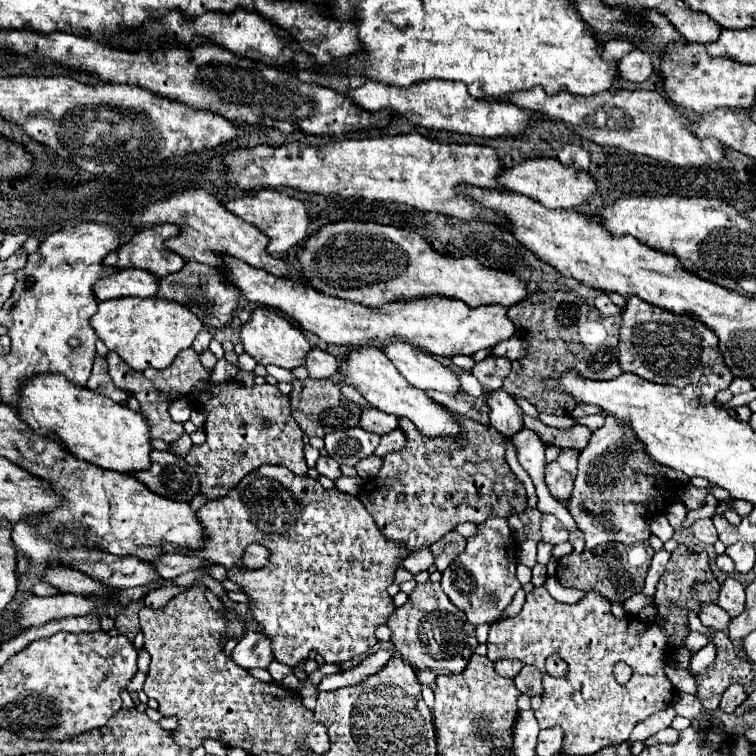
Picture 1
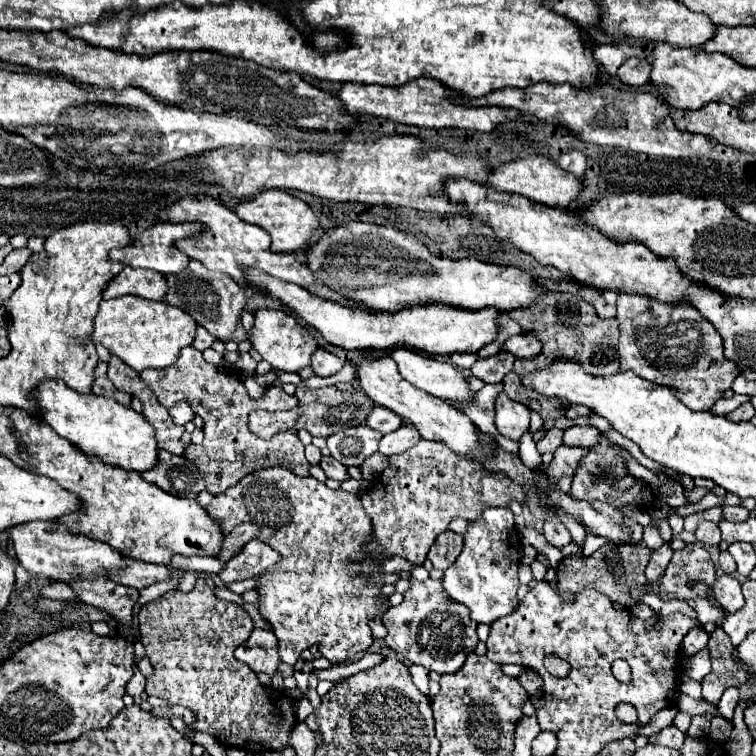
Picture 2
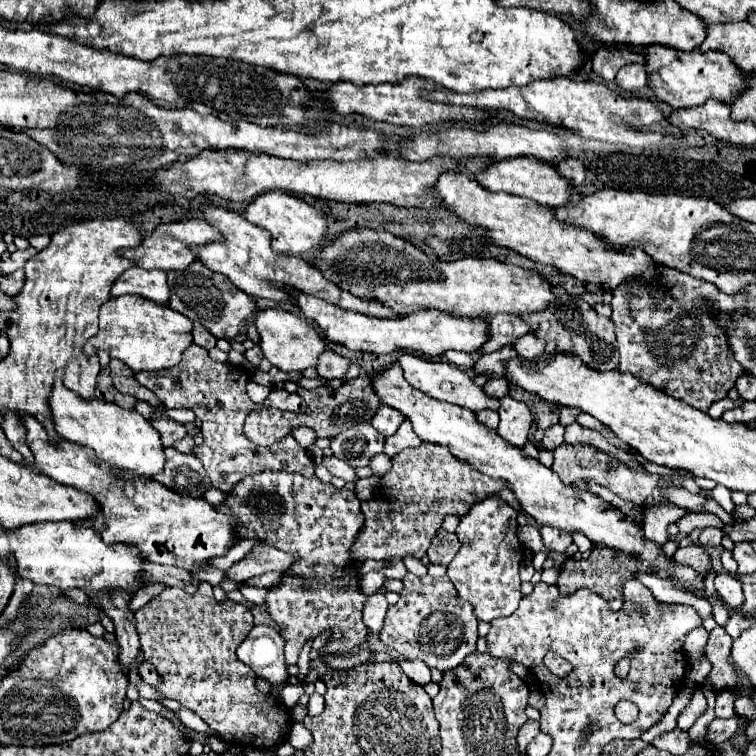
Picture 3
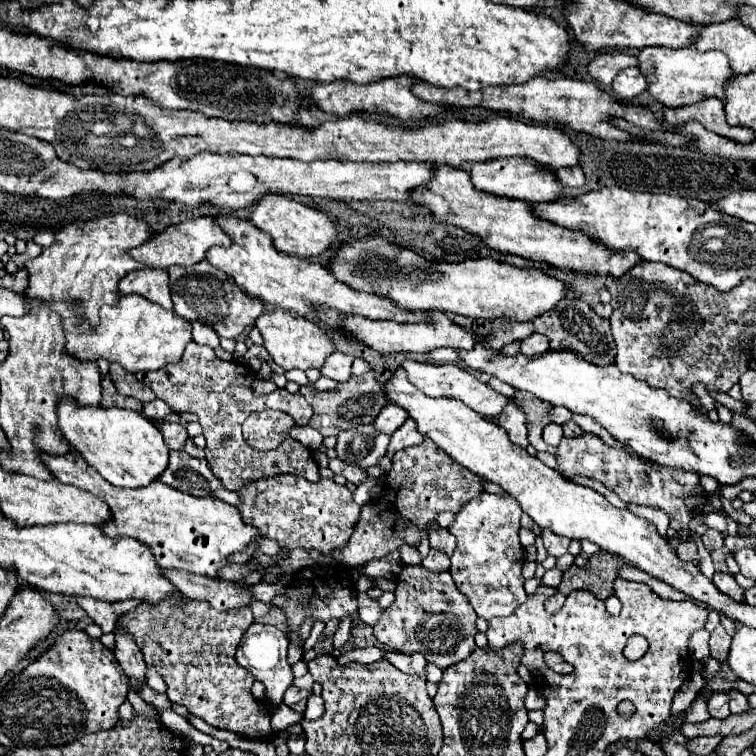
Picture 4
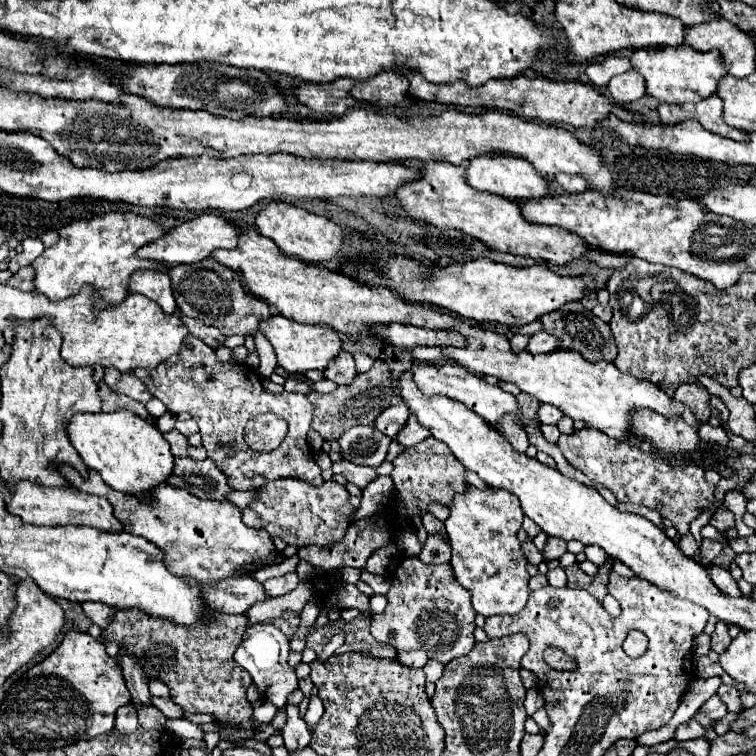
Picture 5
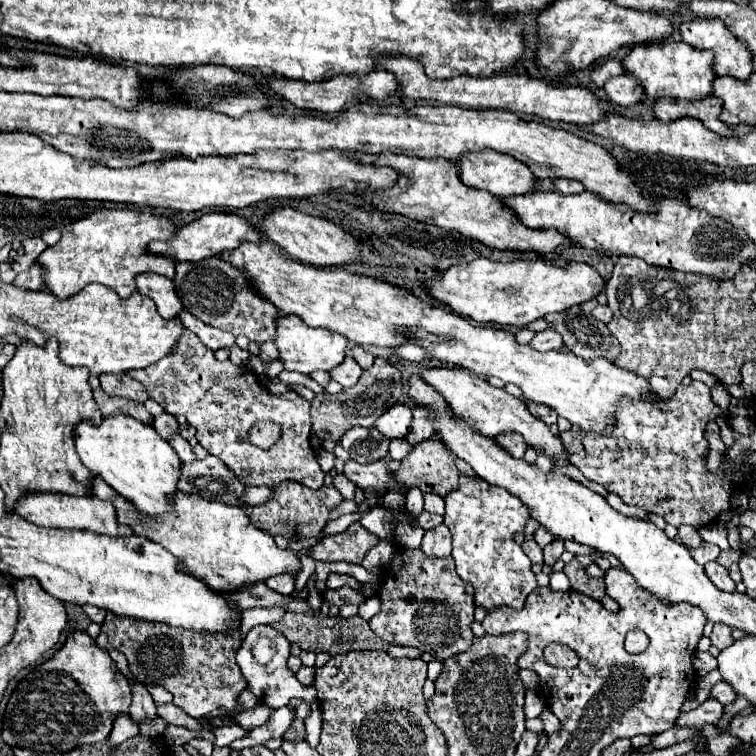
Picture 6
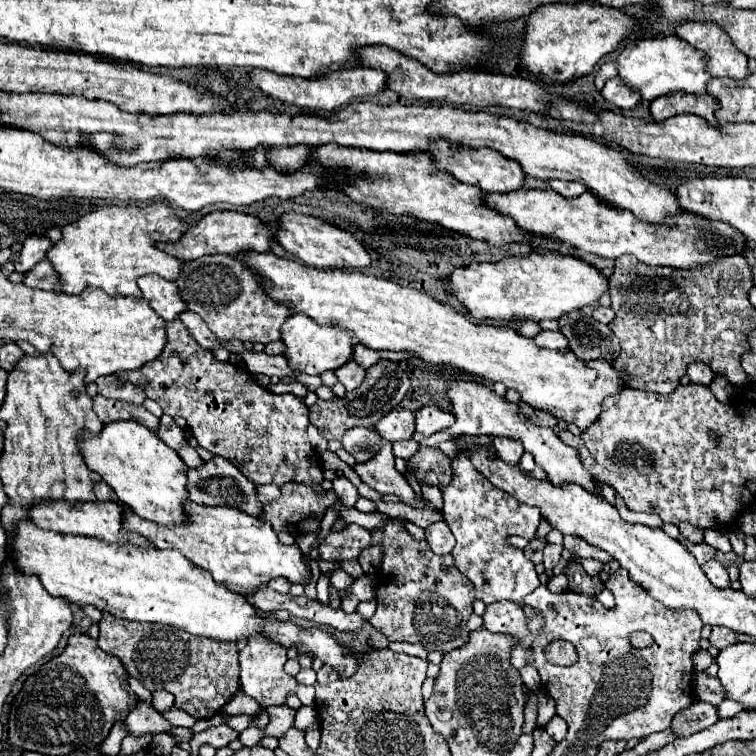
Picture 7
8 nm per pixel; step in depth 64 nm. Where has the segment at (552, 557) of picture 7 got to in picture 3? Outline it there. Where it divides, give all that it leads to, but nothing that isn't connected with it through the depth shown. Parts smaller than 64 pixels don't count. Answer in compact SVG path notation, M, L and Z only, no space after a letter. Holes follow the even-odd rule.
M540 528L540 534L544 540L544 546L560 554L564 554L566 548L572 544L572 536L568 536L566 532L556 532L556 528Z

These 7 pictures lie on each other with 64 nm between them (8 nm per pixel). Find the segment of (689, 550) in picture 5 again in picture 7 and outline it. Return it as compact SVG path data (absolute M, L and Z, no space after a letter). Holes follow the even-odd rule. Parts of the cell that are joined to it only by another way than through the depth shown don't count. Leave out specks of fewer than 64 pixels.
M688 522L680 524L680 534L682 534L688 542L692 542L692 544L700 544L700 542L704 542L704 534L702 534L702 530L696 528L696 526L692 526L692 524L688 524Z

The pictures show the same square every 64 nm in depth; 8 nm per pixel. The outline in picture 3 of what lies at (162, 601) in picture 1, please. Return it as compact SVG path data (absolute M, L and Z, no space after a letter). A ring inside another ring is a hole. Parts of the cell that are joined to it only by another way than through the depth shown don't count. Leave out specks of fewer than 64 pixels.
M202 568L198 572L192 572L192 574L198 580L206 581L212 586L217 586L226 579L225 572L217 568Z

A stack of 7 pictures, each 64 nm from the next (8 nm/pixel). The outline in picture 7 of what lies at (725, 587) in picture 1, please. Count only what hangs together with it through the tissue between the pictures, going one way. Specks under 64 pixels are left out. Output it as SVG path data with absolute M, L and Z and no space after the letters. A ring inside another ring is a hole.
M708 560L708 562L704 562L704 564L702 564L702 570L704 570L704 574L712 580L712 584L718 584L718 588L730 586L728 572L726 572L726 568L724 568L718 560Z

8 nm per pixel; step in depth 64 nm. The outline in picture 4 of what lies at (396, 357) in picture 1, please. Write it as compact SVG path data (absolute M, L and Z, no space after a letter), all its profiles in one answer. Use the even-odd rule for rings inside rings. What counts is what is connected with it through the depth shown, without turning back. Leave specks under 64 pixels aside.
M406 360L406 364L402 364L402 368L408 372L408 380L418 388L422 390L426 396L430 398L442 398L442 396L448 396L448 398L458 398L460 402L464 402L466 406L470 406L474 412L478 412L480 416L486 416L486 418L496 418L500 416L500 412L508 406L510 398L492 390L488 384L480 382L476 376L472 376L470 372L458 368L456 364L424 364L424 362L412 362L412 360Z

